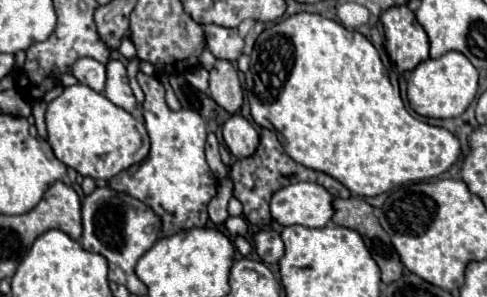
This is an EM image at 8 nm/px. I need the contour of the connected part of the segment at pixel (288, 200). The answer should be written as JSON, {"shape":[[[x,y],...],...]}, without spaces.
{"shape":[[[294,183],[272,195],[270,213],[280,225],[324,227],[334,213],[332,195],[316,183]]]}

